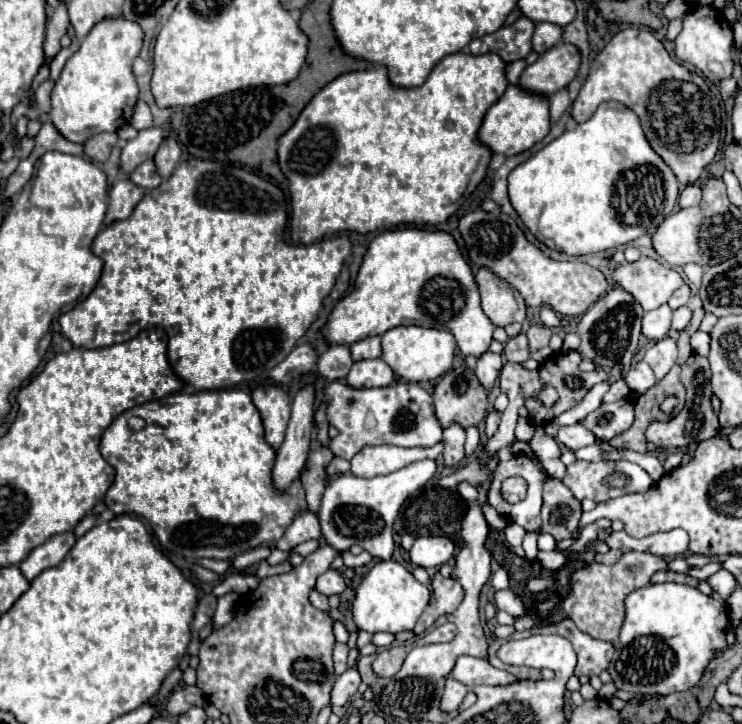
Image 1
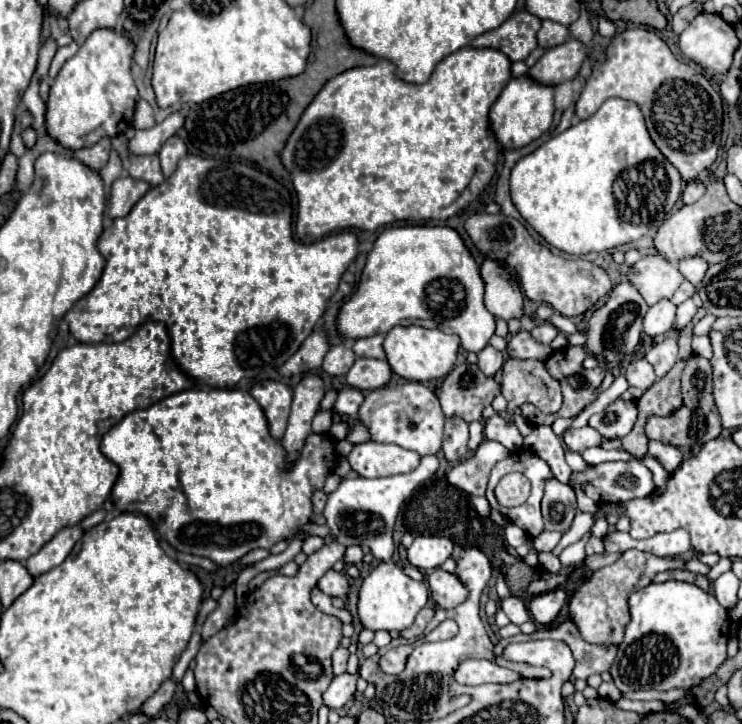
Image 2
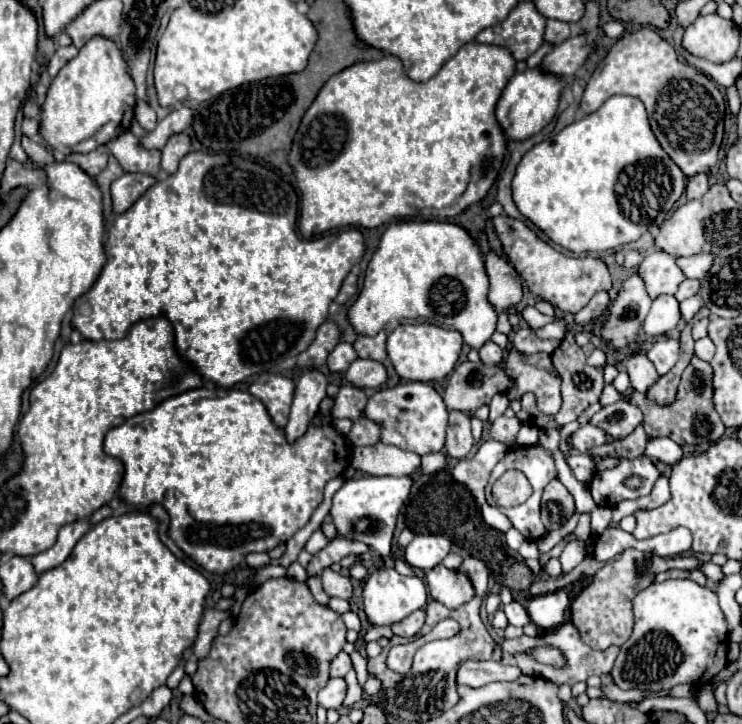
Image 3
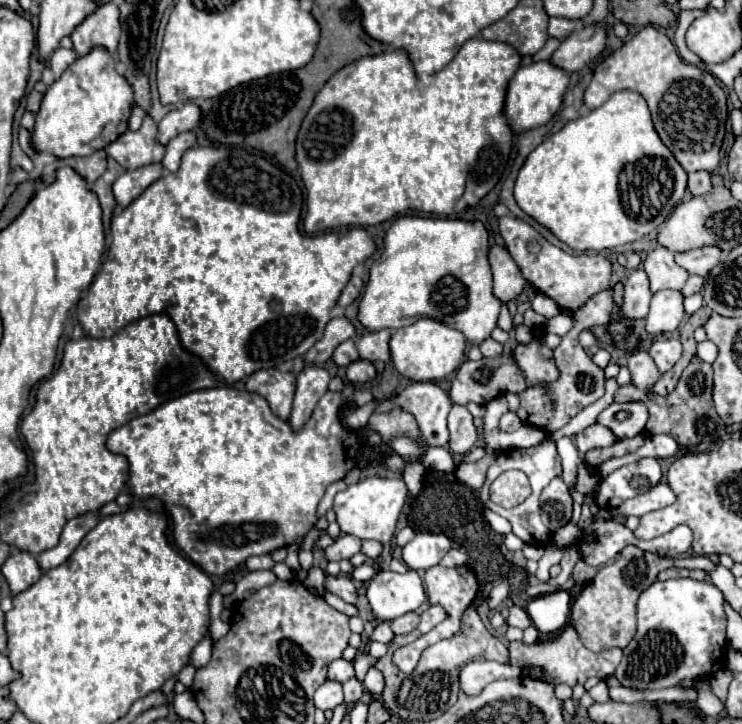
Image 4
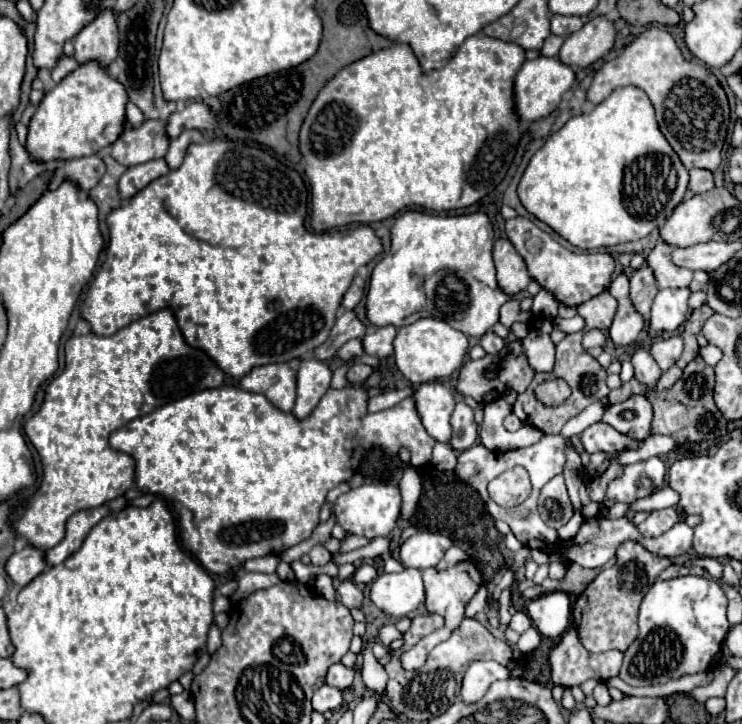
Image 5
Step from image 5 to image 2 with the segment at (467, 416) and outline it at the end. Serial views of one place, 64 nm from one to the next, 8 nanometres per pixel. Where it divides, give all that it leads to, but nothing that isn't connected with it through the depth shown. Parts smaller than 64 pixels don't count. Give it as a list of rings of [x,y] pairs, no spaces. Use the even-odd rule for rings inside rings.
[[[462,418],[446,420],[442,452],[450,464],[460,462],[468,454],[468,424]]]

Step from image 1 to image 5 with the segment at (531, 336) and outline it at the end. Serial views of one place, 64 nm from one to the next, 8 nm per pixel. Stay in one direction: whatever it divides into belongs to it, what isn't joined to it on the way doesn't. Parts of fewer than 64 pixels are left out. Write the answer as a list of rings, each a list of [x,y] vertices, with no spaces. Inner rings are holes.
[[[574,316],[574,318],[554,318],[552,320],[552,326],[554,326],[554,330],[560,330],[560,332],[564,332],[564,334],[568,334],[568,332],[578,332],[578,330],[584,330],[584,318],[580,318],[580,316]]]

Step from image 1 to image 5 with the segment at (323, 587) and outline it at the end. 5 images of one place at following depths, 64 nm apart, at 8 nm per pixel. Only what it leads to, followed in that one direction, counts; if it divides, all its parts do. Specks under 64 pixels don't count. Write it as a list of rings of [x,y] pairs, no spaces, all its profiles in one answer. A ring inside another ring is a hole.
[[[338,580],[336,594],[346,608],[354,608],[354,606],[358,608],[362,604],[362,590],[352,580]]]

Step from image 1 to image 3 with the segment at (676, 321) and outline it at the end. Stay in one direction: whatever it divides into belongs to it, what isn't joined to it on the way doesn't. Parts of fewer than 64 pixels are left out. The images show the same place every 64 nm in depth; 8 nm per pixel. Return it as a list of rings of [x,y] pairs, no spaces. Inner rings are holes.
[[[692,296],[692,298],[684,300],[684,302],[680,302],[680,314],[682,314],[682,320],[684,320],[684,322],[692,320],[692,316],[694,316],[700,308],[702,308],[702,302],[700,302],[696,296]]]

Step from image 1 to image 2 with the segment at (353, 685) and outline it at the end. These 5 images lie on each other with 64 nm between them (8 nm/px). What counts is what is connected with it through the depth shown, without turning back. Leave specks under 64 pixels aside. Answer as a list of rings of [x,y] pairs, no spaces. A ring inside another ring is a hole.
[[[340,674],[332,680],[330,688],[324,692],[324,704],[330,708],[344,708],[348,700],[352,700],[354,692],[356,692],[356,682],[358,682],[358,674]]]

